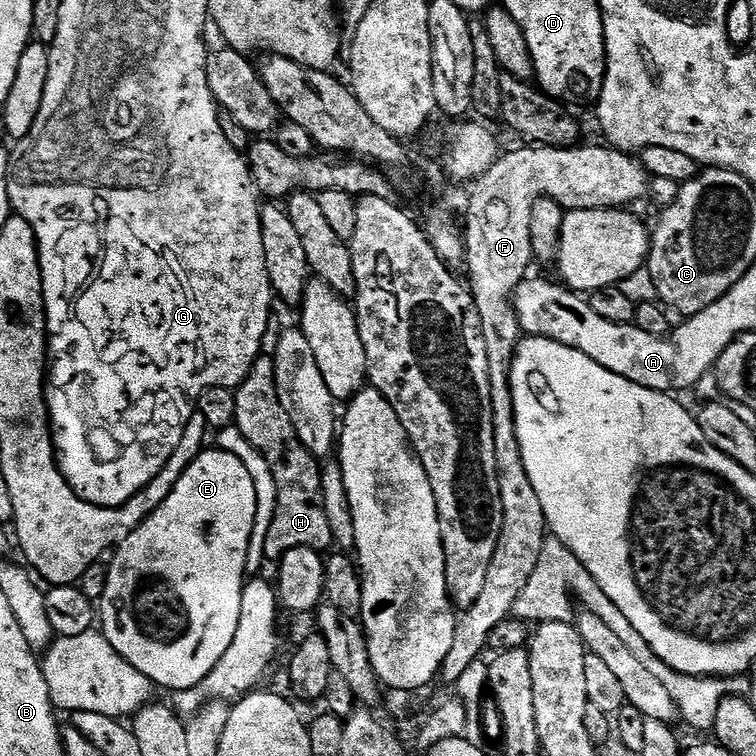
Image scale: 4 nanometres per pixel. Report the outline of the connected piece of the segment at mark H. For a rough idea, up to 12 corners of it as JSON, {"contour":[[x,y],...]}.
{"contour":[[262,354],[236,422],[278,494],[264,559],[332,548],[321,465],[282,410]]}

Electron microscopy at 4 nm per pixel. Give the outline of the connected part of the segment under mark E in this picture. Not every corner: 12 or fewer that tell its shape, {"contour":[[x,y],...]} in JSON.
{"contour":[[201,451],[107,561],[99,631],[197,688],[238,634],[257,477]]}

